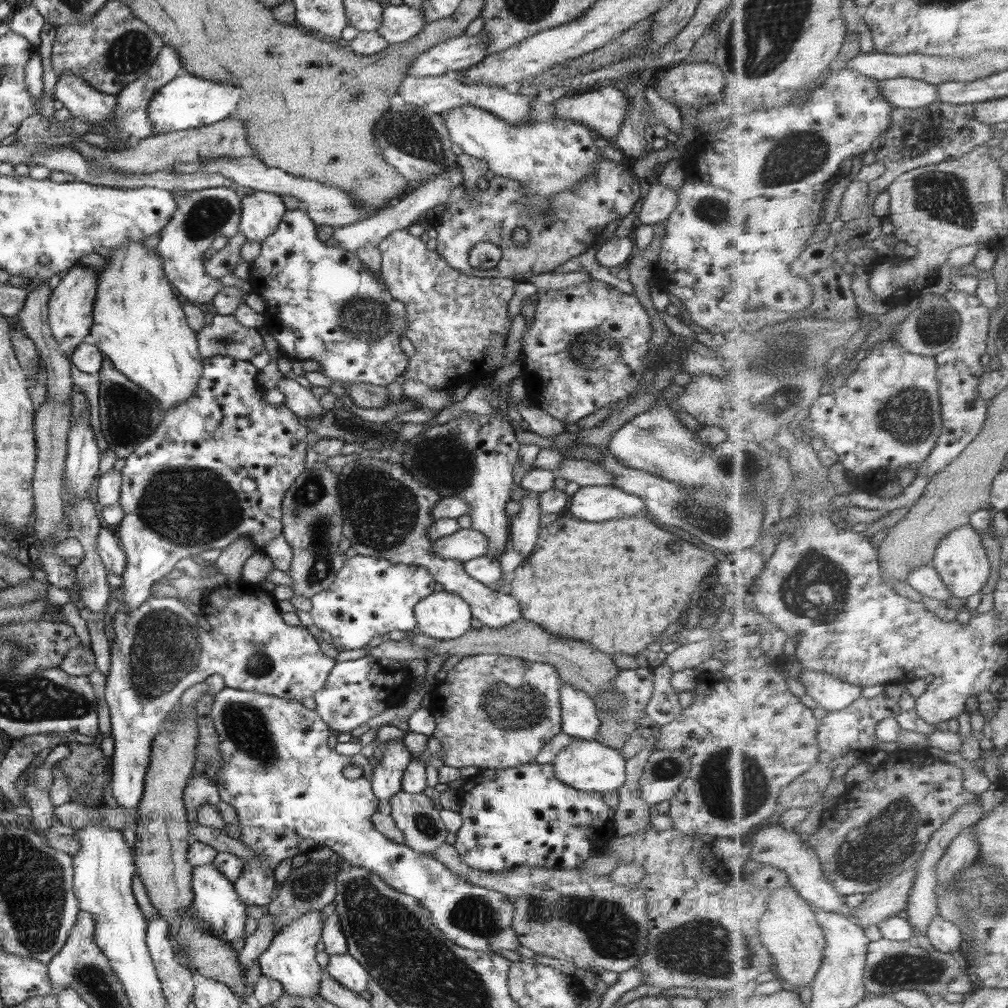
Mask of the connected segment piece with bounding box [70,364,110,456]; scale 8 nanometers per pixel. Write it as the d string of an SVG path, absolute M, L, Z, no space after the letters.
M72 364L72 370L70 375L74 379L74 384L79 386L88 398L90 403L90 425L96 434L96 441L98 442L98 448L100 448L100 454L103 456L109 443L104 440L104 436L101 431L100 417L99 417L99 376L96 374L88 374L82 372Z

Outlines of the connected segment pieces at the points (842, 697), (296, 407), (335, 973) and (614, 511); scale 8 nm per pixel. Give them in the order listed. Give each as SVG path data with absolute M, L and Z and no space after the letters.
M804 668L799 679L806 687L807 694L828 712L845 710L863 698L862 685L846 682L830 672Z
M282 377L278 380L276 388L284 392L286 400L283 403L289 408L300 420L312 419L324 413L324 408L319 402L319 397L315 397L310 388L300 385L296 380Z
M348 953L329 955L329 958L330 960L325 970L338 983L358 994L367 989L371 976L358 960Z
M590 485L578 489L570 500L570 514L586 522L604 522L646 514L644 500L612 485Z

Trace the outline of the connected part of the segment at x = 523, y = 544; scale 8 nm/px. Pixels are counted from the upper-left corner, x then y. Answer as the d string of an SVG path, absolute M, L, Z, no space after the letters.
M529 491L520 500L520 512L510 518L508 549L518 550L524 560L534 552L540 528L540 492Z

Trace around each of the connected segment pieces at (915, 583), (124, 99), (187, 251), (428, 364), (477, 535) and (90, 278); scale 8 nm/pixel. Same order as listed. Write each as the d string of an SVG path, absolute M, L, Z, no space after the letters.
M926 564L916 568L913 575L910 576L909 582L911 587L922 595L932 597L932 599L947 601L952 597L956 598L933 564Z
M164 44L156 60L148 67L144 76L128 84L117 96L117 112L115 113L115 126L122 133L128 133L131 139L140 141L154 134L154 124L149 118L149 105L154 96L170 81L174 80L183 71L182 59L174 47Z
M226 186L190 191L184 195L172 191L172 195L177 208L170 222L159 233L156 247L162 257L162 269L182 300L209 306L223 286L206 274L204 260L211 253L210 246L216 238L230 238L239 232L241 200L234 188Z
M407 228L390 233L377 247L381 252L379 274L392 297L406 305L404 336L411 340L417 351L415 356L409 358L409 367L394 382L384 386L388 389L390 402L406 399L403 383L408 379L419 380L433 391L447 390L462 382L471 381L475 384L504 367L507 339L514 320L514 316L510 317L508 312L508 302L514 296L517 283L514 278L480 278L460 272L452 268L438 252L428 250L426 242L410 235Z
M460 528L432 542L432 553L448 560L466 562L485 556L484 552L488 552L488 537L472 528Z
M76 264L61 278L57 287L52 289L48 301L48 324L52 330L52 336L64 351L73 350L78 344L82 344L84 338L90 334L97 288L96 272Z

